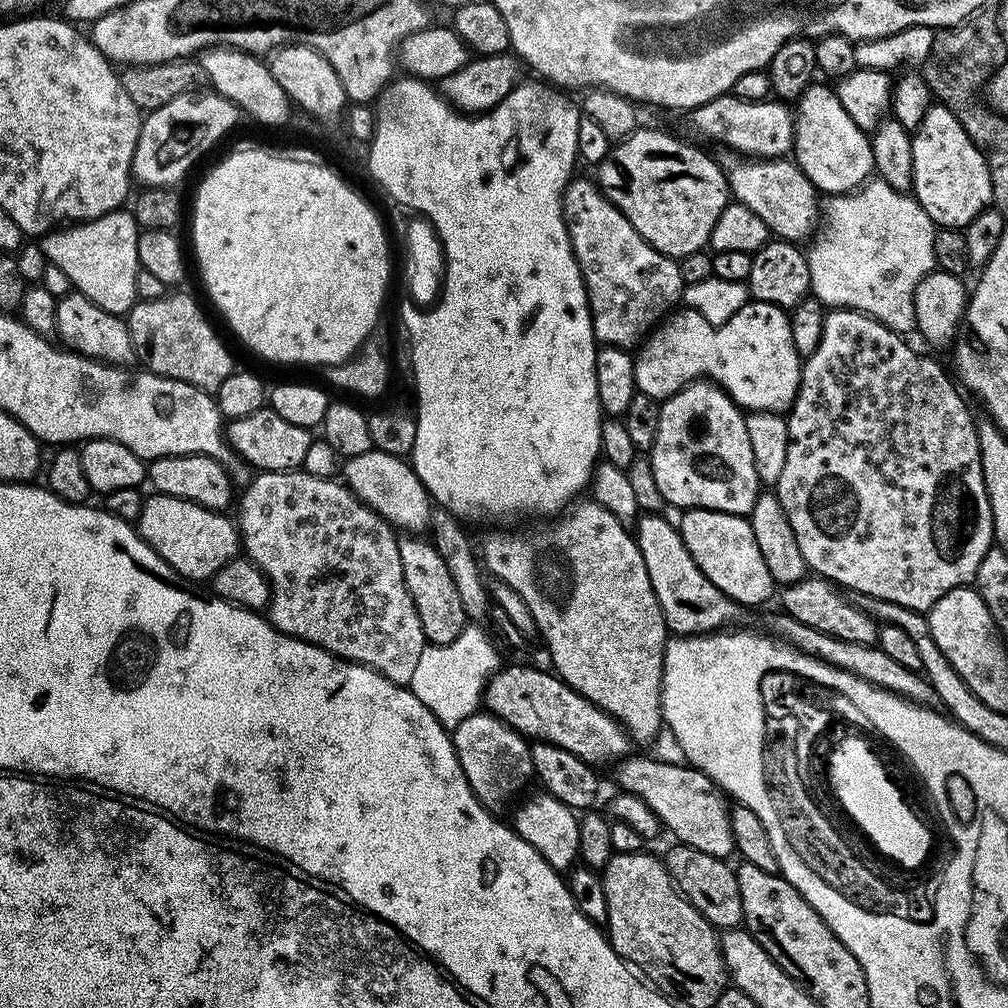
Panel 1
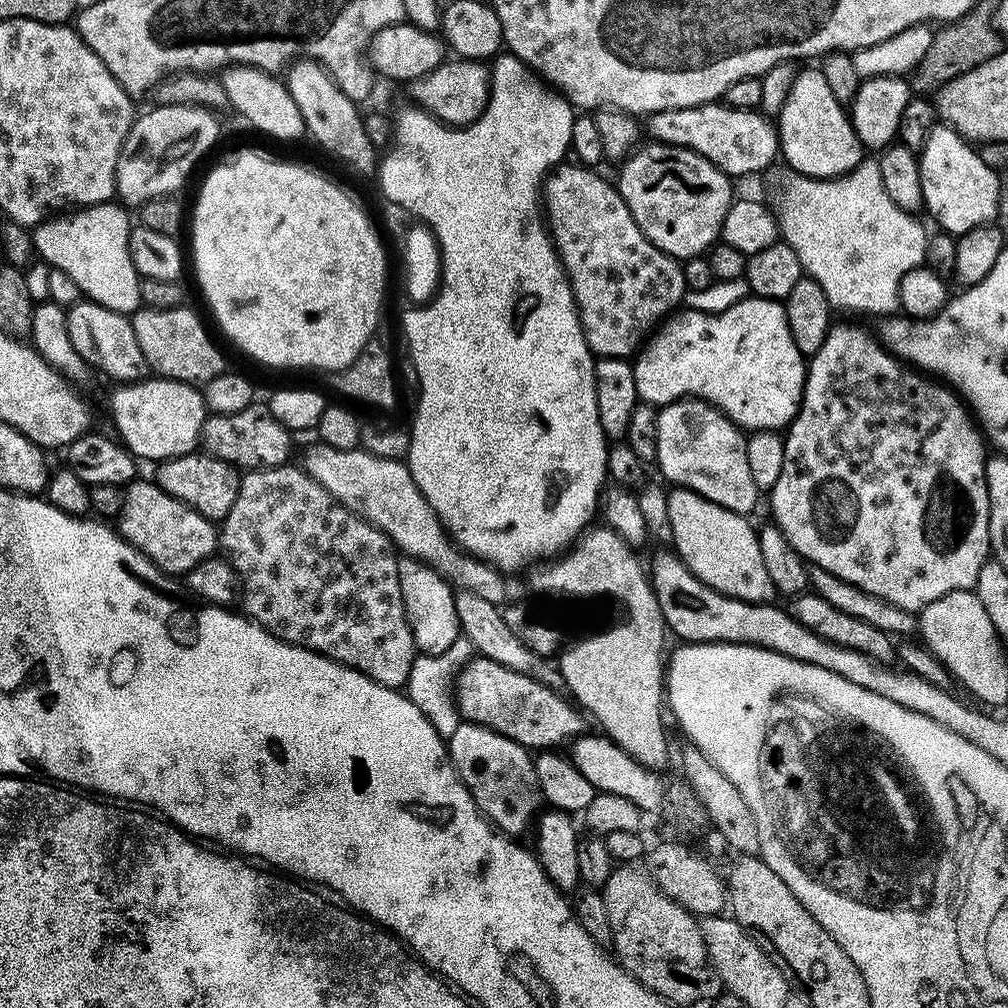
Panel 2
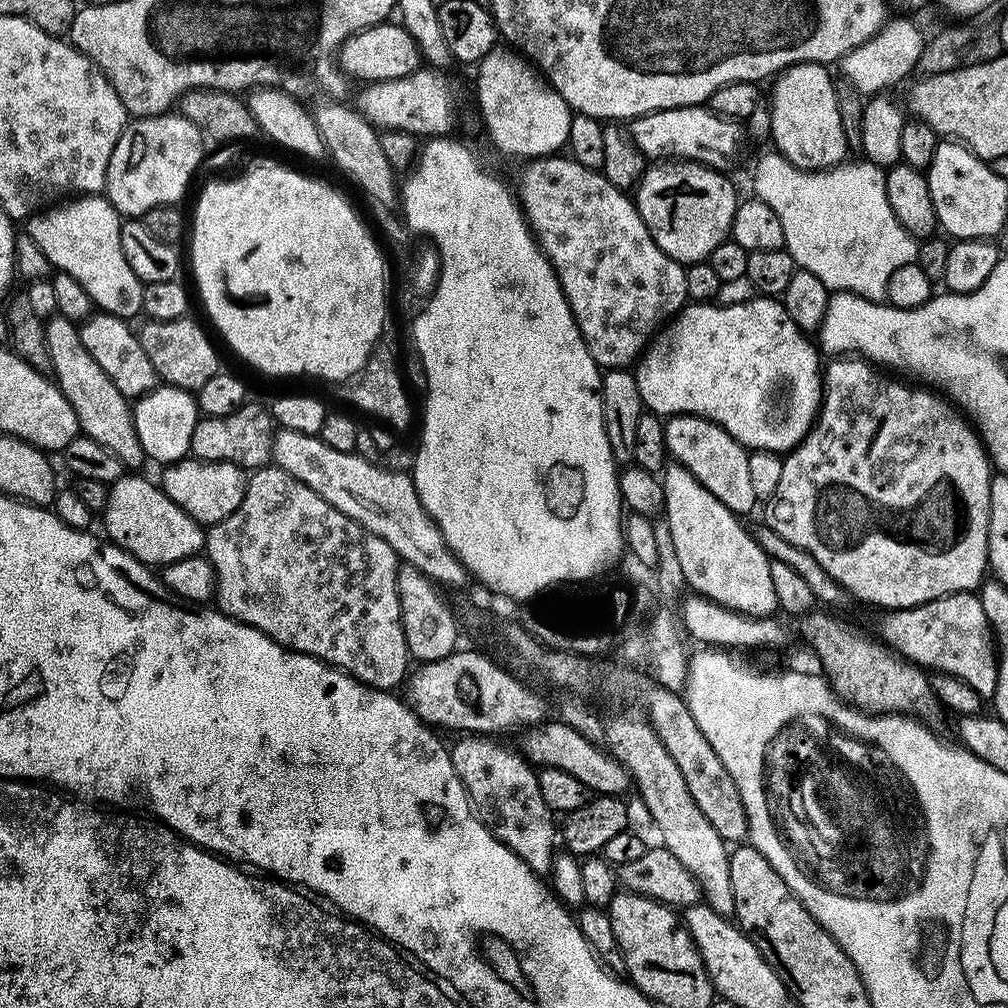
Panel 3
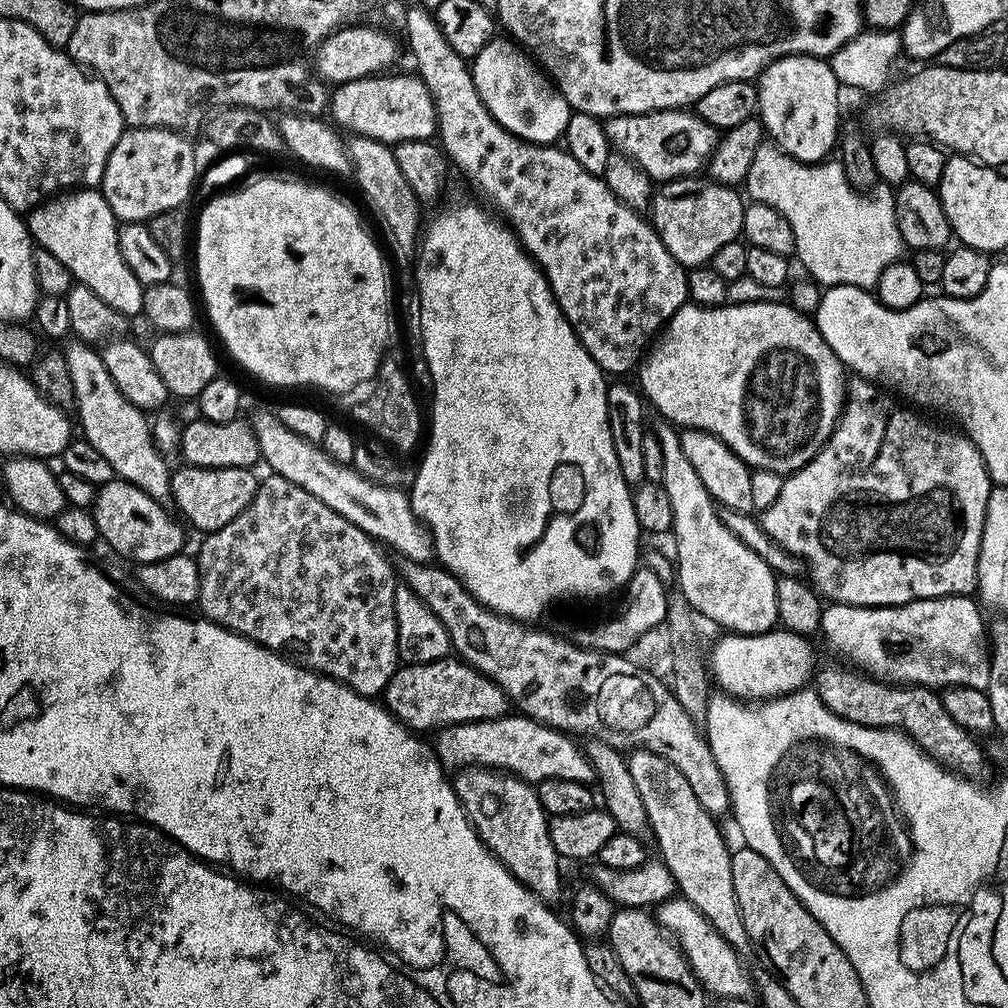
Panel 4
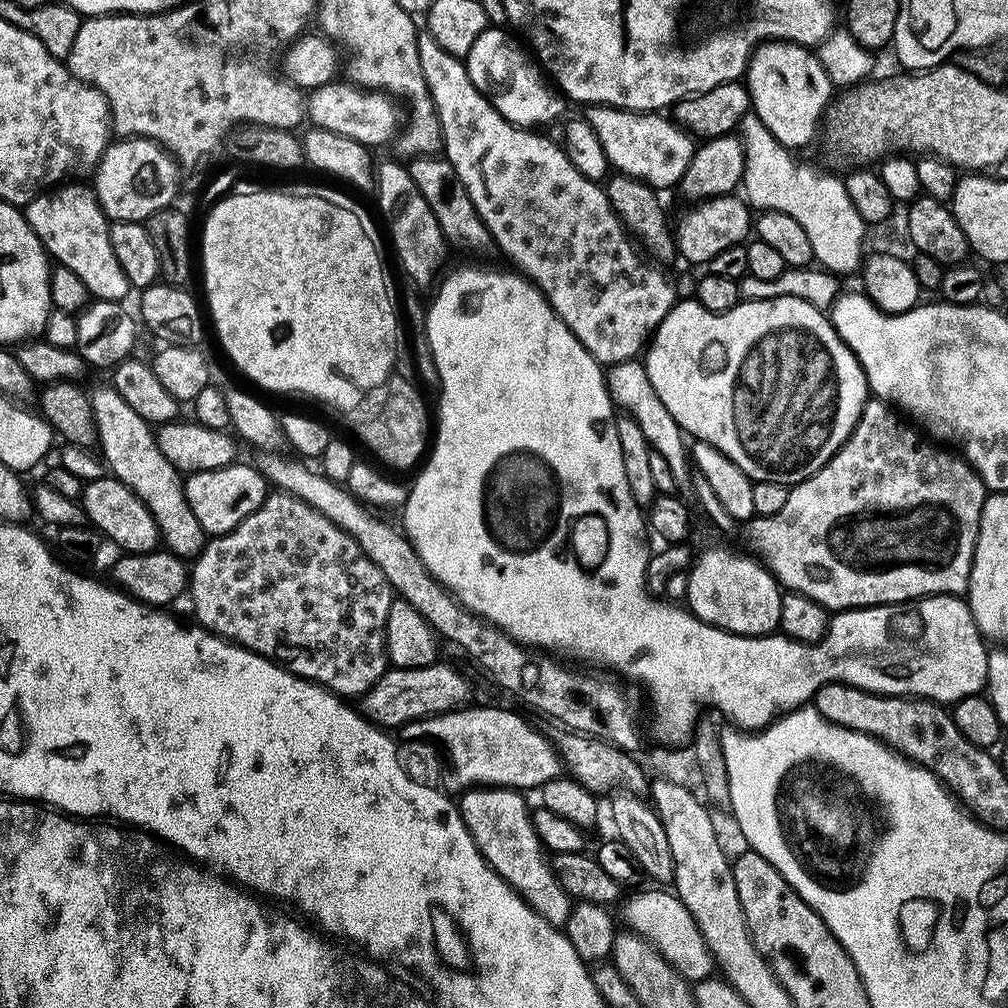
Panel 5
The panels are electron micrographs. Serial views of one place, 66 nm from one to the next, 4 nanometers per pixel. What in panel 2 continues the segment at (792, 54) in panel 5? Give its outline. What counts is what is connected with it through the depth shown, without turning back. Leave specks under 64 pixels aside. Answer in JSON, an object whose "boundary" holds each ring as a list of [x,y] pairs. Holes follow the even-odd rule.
{"boundary":[[[812,66],[805,72],[804,69],[797,71],[778,117],[778,131],[782,160],[789,164],[787,167],[791,171],[799,172],[802,176],[813,176],[816,180],[833,180],[835,176],[845,176],[848,172],[854,171],[861,162],[860,139],[854,134],[849,113],[845,105],[840,104],[838,98],[834,98],[826,78],[822,78],[819,67]]]}

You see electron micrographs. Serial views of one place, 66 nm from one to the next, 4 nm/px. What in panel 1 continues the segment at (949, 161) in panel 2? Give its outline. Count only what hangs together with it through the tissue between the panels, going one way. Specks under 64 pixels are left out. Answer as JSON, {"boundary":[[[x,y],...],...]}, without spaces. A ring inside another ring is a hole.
{"boundary":[[[933,106],[912,137],[914,170],[912,192],[930,214],[932,223],[942,228],[963,229],[982,209],[993,203],[990,170],[985,153],[978,148],[969,129],[945,106]]]}

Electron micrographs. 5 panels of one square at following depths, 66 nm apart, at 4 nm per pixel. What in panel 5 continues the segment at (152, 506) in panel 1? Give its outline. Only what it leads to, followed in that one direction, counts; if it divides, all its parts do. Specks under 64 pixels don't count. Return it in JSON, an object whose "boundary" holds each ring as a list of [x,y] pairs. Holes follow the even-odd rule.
{"boundary":[[[105,474],[85,483],[84,493],[80,495],[79,505],[84,509],[87,523],[101,537],[113,540],[114,543],[128,554],[155,552],[161,543],[160,531],[154,522],[154,514],[146,510],[142,498],[129,490],[122,481],[111,474]]]}

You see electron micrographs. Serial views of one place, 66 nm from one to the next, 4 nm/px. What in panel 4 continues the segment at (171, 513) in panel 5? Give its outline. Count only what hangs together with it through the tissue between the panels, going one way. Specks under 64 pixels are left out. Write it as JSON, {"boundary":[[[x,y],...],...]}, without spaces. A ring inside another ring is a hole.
{"boundary":[[[73,339],[72,345],[62,352],[64,361],[66,362],[66,370],[70,372],[70,382],[74,386],[74,409],[76,408],[75,419],[78,421],[78,428],[82,431],[83,439],[90,442],[90,446],[94,446],[104,457],[106,462],[110,462],[113,473],[119,479],[130,482],[134,486],[138,486],[142,490],[146,490],[146,494],[150,494],[150,498],[161,502],[167,501],[172,494],[172,473],[173,469],[168,468],[165,453],[161,452],[156,446],[156,441],[152,438],[150,429],[150,420],[141,409],[136,408],[122,394],[122,390],[118,390],[118,386],[114,386],[114,378],[110,378],[110,370],[106,370],[106,362],[103,355],[93,345],[83,344],[81,340]]]}

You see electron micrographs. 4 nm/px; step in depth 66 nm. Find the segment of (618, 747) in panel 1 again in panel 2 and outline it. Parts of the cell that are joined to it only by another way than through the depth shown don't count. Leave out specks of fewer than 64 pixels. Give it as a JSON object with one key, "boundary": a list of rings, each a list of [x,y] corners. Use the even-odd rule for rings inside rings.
{"boundary":[[[477,655],[469,659],[454,680],[454,703],[465,721],[480,724],[513,739],[529,750],[552,750],[585,731],[583,711],[559,691],[536,682],[498,662]]]}

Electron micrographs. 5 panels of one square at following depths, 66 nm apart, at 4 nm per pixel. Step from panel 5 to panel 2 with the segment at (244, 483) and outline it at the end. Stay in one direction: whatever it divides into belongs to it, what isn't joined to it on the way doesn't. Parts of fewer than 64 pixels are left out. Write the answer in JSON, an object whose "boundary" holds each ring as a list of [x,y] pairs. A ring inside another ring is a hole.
{"boundary":[[[203,451],[188,452],[185,456],[176,456],[173,460],[165,460],[154,475],[154,482],[166,494],[178,498],[186,506],[198,510],[207,520],[223,522],[226,514],[230,514],[230,506],[234,506],[234,498],[238,498],[238,486],[241,473],[236,465],[219,460]]]}

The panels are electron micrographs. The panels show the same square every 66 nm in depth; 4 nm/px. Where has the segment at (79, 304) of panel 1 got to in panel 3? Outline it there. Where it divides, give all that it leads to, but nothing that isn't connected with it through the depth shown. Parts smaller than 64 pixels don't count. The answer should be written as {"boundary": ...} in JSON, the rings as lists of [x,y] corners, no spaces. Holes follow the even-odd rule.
{"boundary":[[[93,314],[79,325],[82,346],[106,370],[106,375],[110,377],[110,382],[118,386],[118,390],[129,398],[139,398],[147,392],[153,392],[158,387],[158,377],[154,370],[150,357],[146,350],[142,350],[142,342],[139,335],[134,331],[127,319],[107,314]]]}

